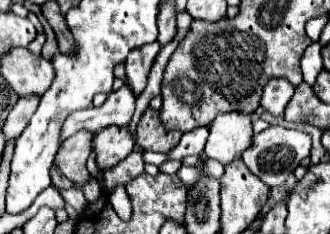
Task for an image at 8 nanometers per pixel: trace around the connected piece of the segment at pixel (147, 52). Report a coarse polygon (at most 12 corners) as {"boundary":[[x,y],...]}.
{"boundary":[[145,44],[127,56],[127,84],[141,94],[161,44]]}

